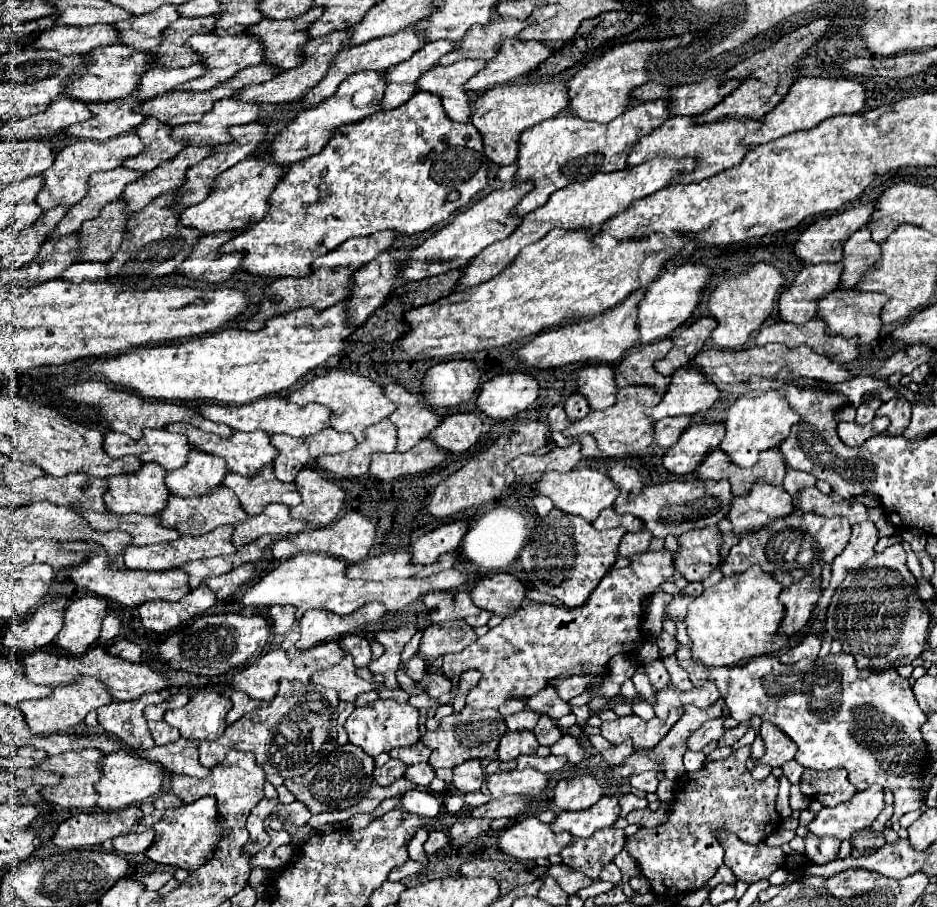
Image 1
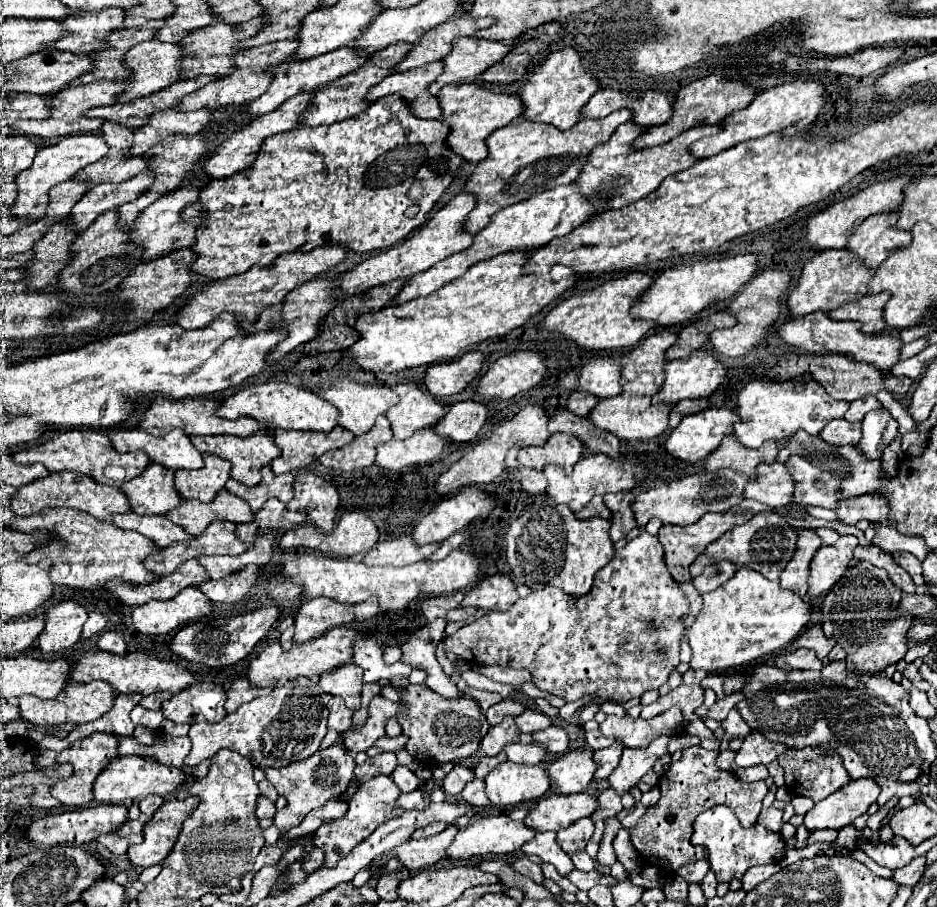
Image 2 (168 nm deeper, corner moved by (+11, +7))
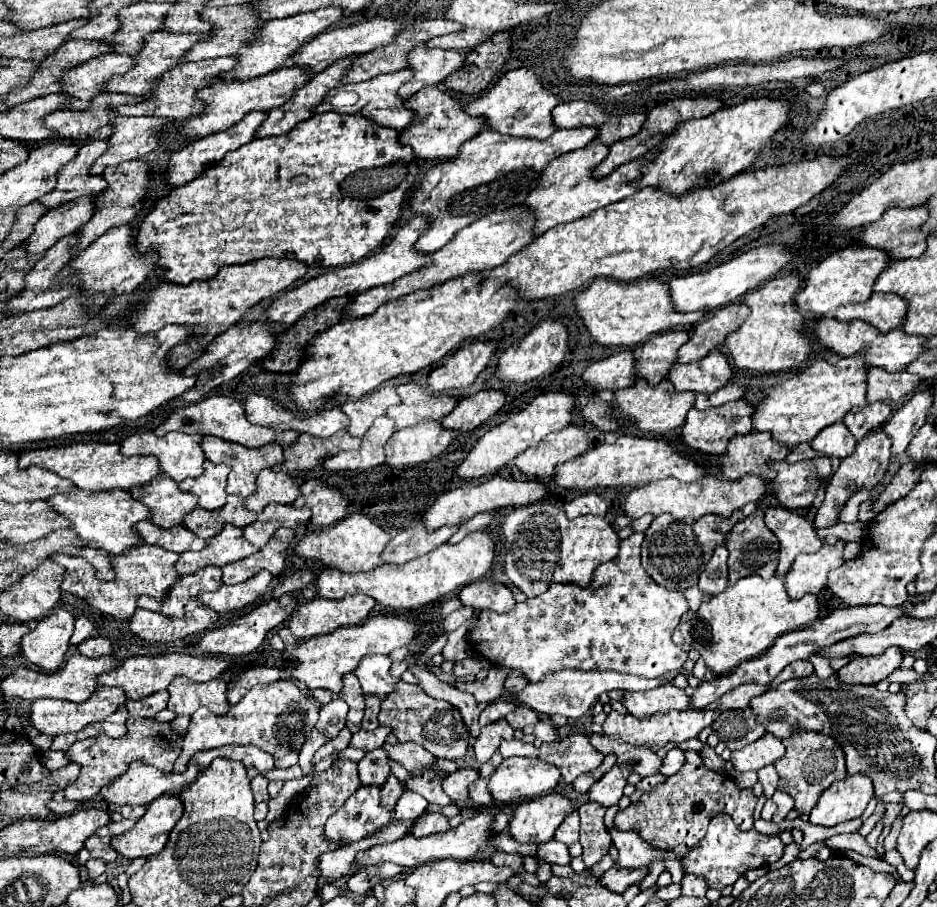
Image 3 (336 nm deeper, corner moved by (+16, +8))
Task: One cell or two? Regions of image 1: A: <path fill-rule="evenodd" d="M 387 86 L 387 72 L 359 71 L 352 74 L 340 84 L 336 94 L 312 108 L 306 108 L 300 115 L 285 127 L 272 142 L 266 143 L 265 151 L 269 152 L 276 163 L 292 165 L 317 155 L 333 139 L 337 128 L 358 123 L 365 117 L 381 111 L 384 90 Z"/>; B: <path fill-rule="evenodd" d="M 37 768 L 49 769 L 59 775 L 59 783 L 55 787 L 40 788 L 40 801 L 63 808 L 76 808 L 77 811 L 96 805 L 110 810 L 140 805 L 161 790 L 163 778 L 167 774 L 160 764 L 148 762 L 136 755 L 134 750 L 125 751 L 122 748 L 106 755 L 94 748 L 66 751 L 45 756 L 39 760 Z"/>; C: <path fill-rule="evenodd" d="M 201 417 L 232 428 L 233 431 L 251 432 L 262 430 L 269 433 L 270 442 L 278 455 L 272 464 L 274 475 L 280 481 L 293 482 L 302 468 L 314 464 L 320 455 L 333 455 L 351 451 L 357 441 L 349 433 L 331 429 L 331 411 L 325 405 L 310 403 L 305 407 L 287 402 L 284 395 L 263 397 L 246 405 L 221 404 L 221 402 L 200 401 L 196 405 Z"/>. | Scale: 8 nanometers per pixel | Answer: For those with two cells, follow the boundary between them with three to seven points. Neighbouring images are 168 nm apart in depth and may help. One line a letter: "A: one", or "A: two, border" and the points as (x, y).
A: one
B: two, border (103, 755), (98, 768), (99, 778), (94, 784), (98, 795), (97, 804)
C: two, border (329, 427), (307, 436), (294, 437), (284, 433), (269, 434)

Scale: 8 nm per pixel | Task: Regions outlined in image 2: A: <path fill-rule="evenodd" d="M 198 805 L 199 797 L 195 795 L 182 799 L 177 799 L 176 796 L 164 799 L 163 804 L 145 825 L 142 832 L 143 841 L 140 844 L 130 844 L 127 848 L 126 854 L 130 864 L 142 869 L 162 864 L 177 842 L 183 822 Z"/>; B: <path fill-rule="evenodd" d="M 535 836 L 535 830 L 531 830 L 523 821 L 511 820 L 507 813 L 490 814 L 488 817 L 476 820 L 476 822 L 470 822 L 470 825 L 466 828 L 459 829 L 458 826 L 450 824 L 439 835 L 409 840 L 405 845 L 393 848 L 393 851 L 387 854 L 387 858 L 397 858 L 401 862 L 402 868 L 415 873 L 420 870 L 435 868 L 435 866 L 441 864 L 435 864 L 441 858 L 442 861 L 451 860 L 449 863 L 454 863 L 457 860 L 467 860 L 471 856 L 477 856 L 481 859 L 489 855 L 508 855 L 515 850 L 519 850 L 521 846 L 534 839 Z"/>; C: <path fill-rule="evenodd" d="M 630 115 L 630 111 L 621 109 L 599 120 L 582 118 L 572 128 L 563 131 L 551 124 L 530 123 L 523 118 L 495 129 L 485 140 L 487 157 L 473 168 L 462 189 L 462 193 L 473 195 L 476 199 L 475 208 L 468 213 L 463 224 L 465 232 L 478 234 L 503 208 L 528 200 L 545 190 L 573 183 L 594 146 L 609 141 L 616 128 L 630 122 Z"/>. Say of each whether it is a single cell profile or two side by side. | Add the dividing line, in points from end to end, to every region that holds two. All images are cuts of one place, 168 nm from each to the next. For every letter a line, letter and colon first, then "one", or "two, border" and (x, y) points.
A: one
B: two, border (460, 829), (446, 846), (444, 850), (445, 859)
C: one

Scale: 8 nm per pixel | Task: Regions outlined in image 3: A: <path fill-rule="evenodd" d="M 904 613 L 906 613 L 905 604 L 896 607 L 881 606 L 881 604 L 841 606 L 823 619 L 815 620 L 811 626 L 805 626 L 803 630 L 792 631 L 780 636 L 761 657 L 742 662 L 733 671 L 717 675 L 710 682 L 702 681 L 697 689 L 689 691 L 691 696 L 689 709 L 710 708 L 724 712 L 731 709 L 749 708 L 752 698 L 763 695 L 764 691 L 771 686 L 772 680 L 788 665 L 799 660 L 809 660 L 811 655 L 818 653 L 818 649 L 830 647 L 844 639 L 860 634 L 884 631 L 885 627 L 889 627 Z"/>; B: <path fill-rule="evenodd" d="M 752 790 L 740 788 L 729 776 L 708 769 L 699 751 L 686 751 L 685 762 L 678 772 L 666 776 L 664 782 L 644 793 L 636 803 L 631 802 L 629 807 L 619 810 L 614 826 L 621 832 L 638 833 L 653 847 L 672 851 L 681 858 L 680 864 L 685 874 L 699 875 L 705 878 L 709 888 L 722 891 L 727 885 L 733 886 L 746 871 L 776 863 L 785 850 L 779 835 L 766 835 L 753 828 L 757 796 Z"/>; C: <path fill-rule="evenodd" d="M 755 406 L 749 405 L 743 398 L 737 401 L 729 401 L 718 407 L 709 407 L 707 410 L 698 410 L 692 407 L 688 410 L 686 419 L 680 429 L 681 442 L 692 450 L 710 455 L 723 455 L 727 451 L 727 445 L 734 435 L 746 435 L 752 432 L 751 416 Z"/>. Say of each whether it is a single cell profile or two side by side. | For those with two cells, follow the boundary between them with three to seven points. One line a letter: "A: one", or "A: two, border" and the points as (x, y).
A: two, border (767, 687), (753, 682), (739, 684), (724, 692), (709, 707)
B: two, border (753, 828), (742, 830), (726, 813), (718, 813), (708, 822), (703, 837), (680, 857)
C: one

